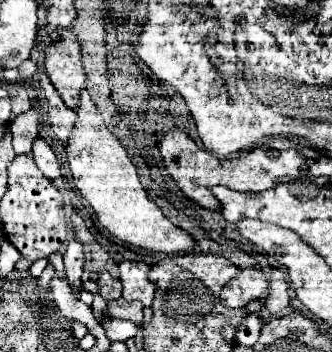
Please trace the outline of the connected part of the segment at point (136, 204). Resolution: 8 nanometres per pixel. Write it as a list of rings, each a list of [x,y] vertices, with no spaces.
[[[83,93],[77,115],[75,131],[67,143],[67,159],[75,187],[95,209],[99,223],[111,235],[133,243],[135,247],[163,253],[191,253],[197,245],[195,239],[181,227],[173,225],[149,199],[127,151],[111,133],[107,133],[107,125],[103,125],[103,117],[95,113],[95,105],[91,105],[91,97],[87,97],[87,93]]]

